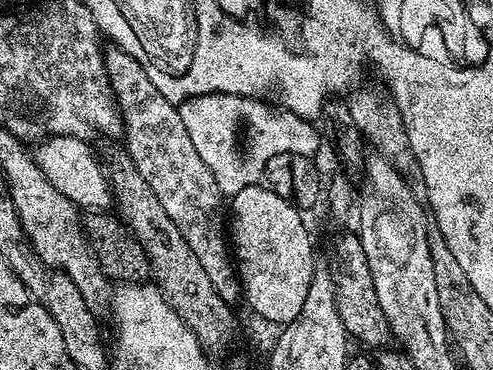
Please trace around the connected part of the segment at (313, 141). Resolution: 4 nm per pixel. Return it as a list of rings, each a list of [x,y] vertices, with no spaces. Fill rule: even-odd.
[[[212,93],[193,96],[179,104],[179,116],[194,142],[194,149],[211,170],[223,196],[233,197],[250,183],[245,177],[244,161],[238,151],[237,133],[243,122],[250,137],[250,151],[260,167],[267,165],[278,153],[298,153],[313,158],[320,147],[320,137],[311,120],[304,119],[287,109],[274,111],[258,97],[242,97],[236,94]]]

